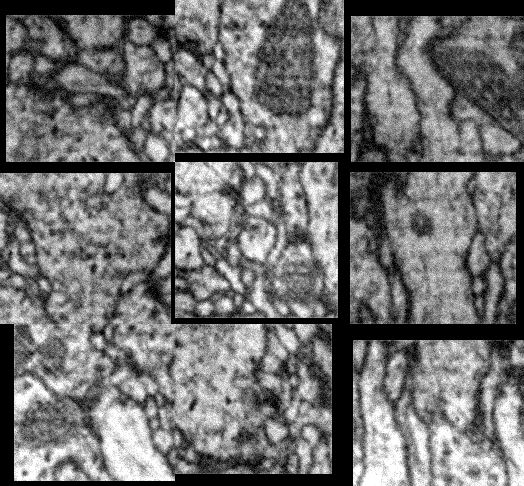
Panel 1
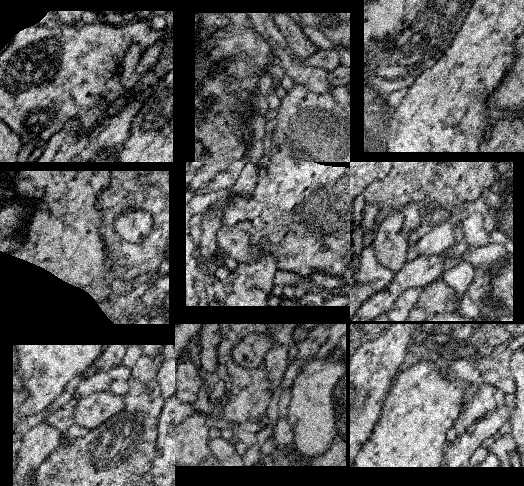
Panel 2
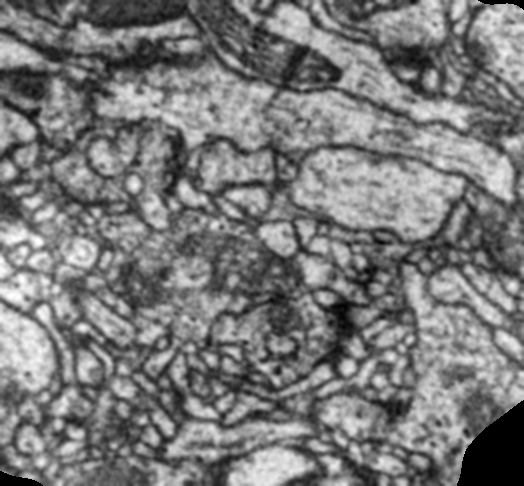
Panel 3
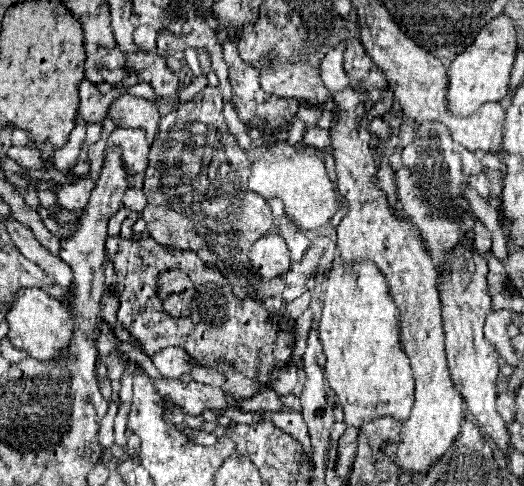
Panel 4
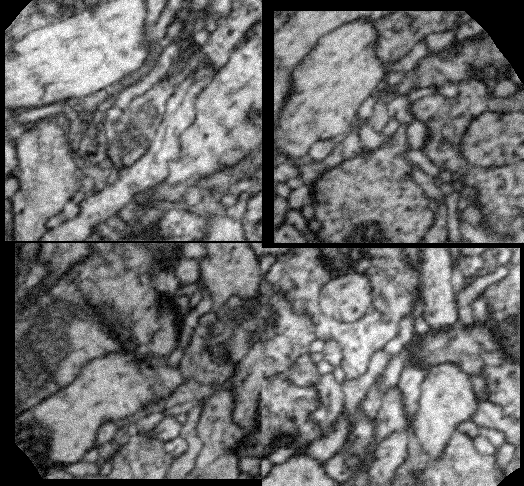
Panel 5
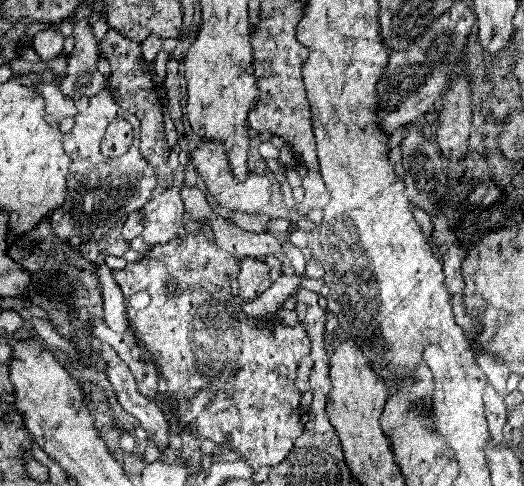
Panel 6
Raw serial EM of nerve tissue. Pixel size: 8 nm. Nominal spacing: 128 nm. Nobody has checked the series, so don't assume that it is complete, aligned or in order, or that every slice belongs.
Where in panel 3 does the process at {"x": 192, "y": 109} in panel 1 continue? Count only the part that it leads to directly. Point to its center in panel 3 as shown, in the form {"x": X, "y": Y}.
{"x": 80, "y": 250}

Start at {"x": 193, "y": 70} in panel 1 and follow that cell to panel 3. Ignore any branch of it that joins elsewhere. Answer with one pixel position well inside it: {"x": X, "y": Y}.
{"x": 42, "y": 262}

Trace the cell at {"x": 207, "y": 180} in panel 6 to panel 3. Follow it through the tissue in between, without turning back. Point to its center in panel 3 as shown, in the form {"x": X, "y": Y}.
{"x": 221, "y": 165}

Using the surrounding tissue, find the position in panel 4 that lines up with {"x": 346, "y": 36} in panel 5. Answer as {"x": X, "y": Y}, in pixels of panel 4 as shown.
{"x": 398, "y": 428}

